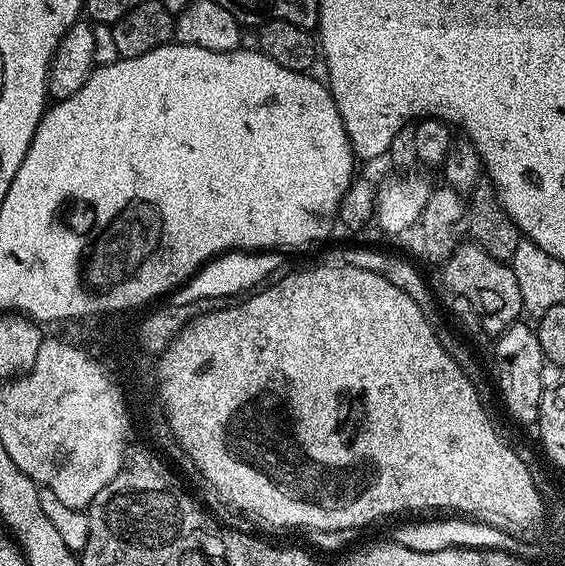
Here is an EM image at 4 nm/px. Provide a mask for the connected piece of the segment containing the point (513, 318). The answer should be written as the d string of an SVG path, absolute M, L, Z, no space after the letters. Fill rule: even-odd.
M462 242L444 261L441 284L445 287L443 304L457 315L457 320L465 328L478 332L481 336L496 338L503 330L518 323L522 315L519 282L515 282L512 267L506 261L491 258L487 250L478 244Z

